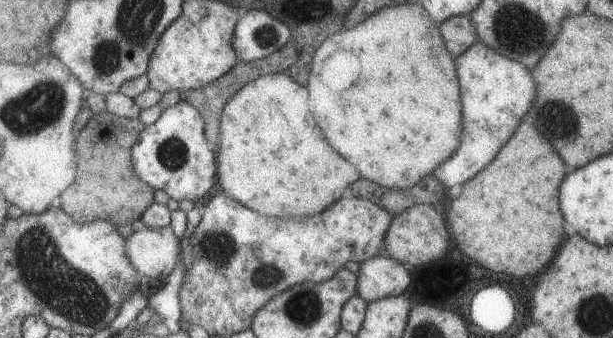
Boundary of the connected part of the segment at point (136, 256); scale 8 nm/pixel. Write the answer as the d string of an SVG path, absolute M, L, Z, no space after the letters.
M137 225L135 233L125 238L125 252L140 277L148 275L162 282L176 267L179 237L172 226L152 229Z

